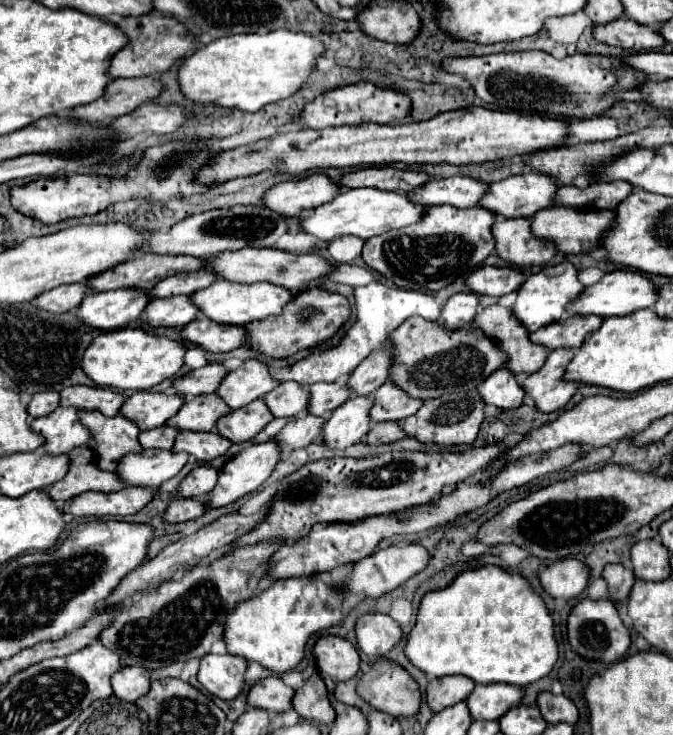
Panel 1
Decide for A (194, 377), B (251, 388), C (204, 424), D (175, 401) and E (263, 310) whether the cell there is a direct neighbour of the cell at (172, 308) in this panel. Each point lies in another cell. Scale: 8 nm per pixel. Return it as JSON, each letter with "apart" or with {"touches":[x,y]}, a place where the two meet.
{"A":"apart","B":"apart","C":"apart","D":"apart","E":{"touches":[195,305]}}

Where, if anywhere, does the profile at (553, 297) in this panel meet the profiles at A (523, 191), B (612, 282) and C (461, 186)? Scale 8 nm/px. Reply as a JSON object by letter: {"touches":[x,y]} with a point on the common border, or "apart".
{"A":"apart","B":{"touches":[573,300]},"C":"apart"}

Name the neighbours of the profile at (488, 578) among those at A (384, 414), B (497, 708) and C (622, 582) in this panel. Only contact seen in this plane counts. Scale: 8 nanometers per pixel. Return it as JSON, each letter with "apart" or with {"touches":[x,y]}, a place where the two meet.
{"A":"apart","B":{"touches":[499,683]},"C":"apart"}

